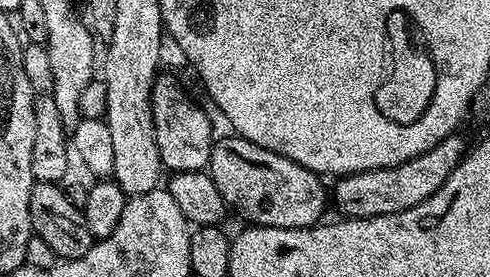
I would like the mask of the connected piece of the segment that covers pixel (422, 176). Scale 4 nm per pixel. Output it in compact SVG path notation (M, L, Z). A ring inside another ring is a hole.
M461 133L448 135L436 148L408 160L404 164L396 164L392 168L376 168L359 174L348 174L337 179L332 186L332 202L338 205L339 215L346 218L371 218L372 216L388 216L396 212L404 212L416 208L428 196L432 196L448 180L448 176L458 167L468 153L468 145L461 138Z

